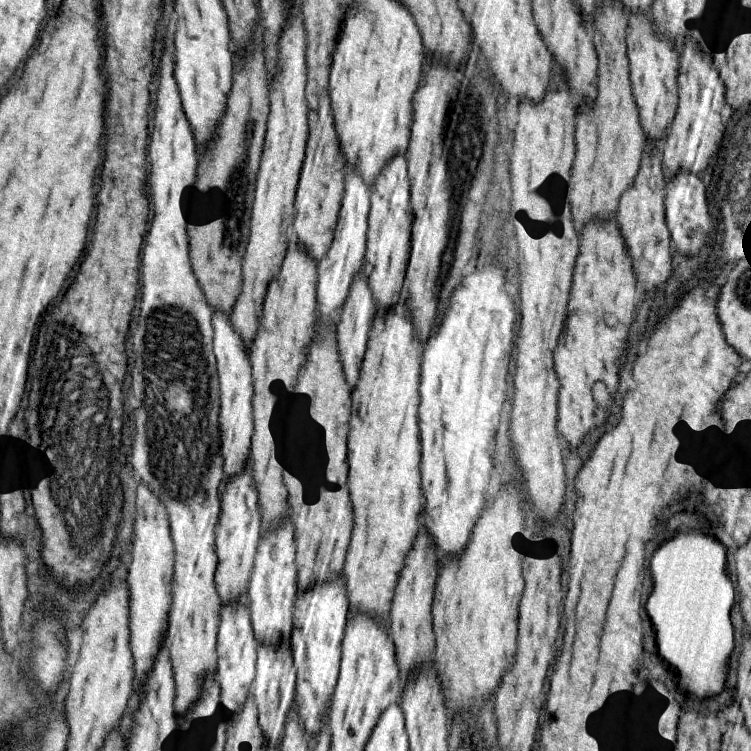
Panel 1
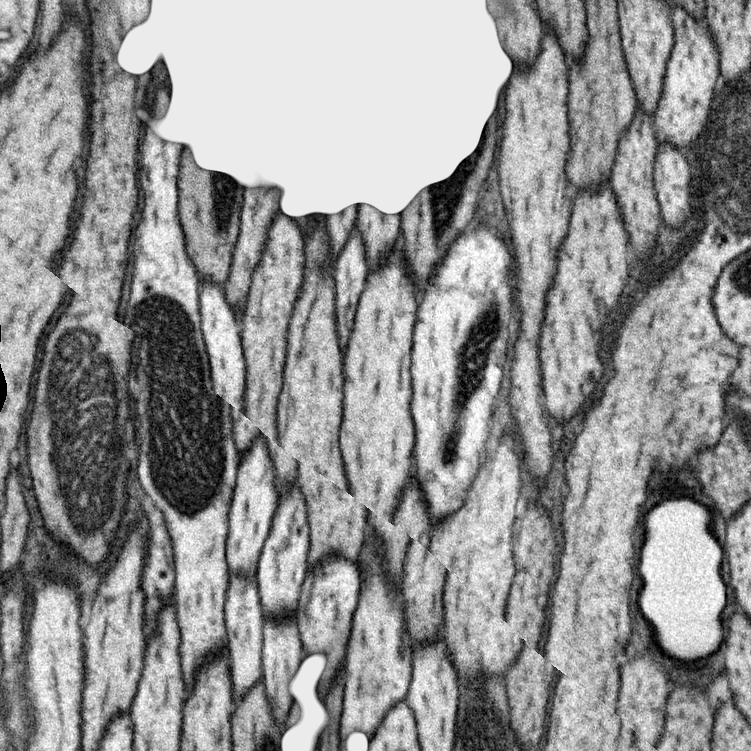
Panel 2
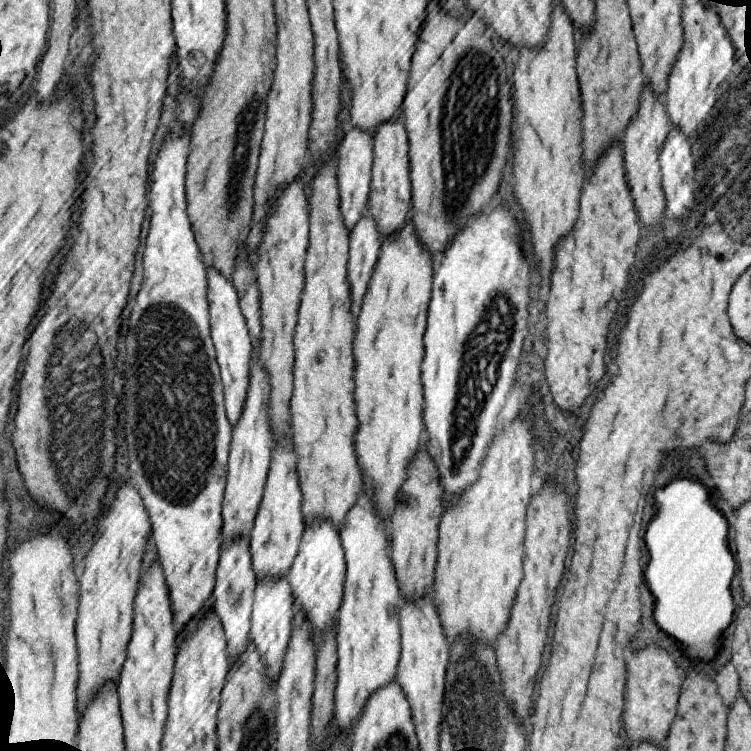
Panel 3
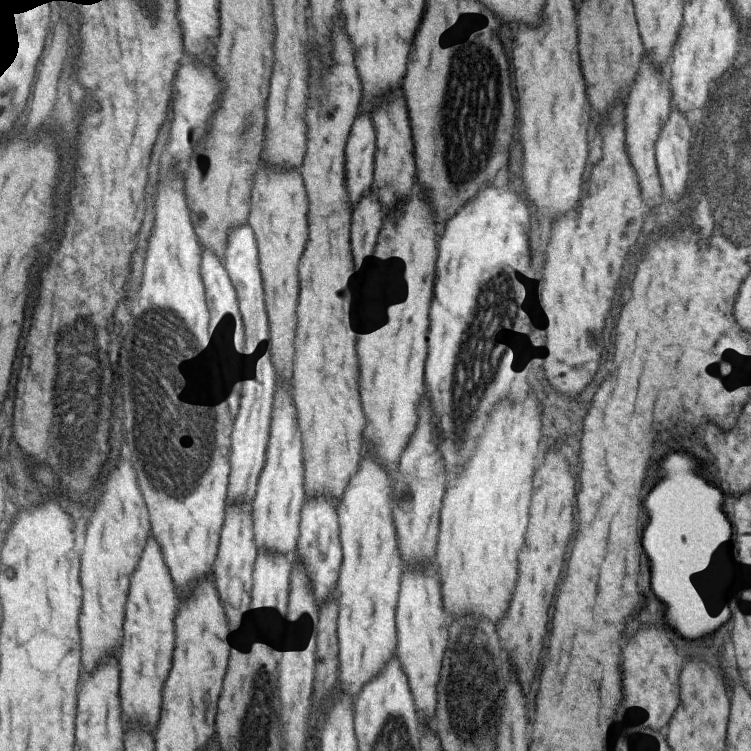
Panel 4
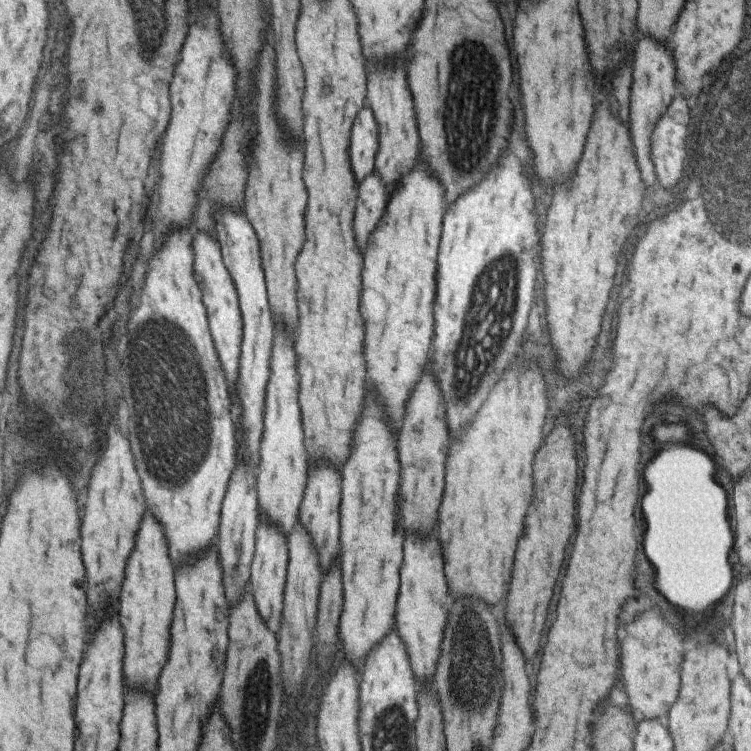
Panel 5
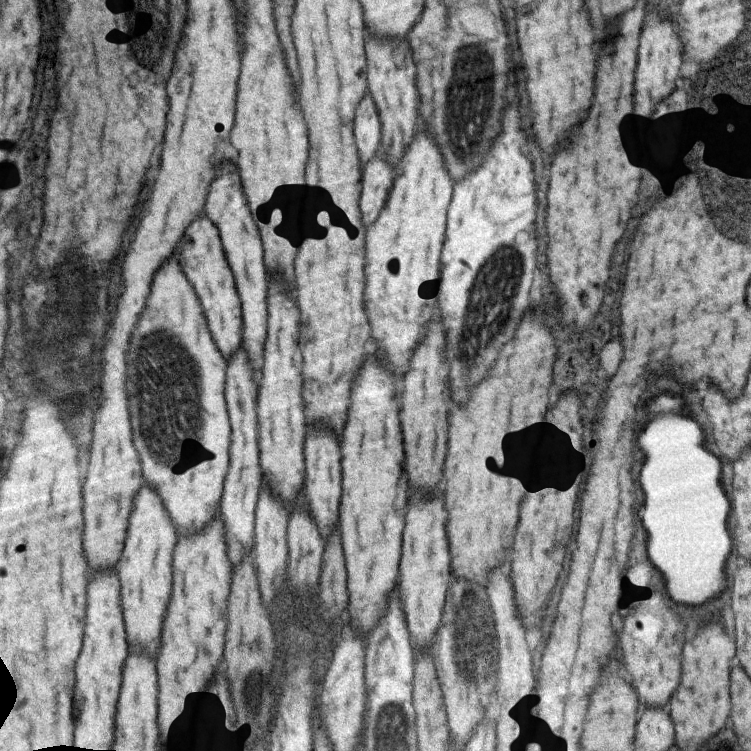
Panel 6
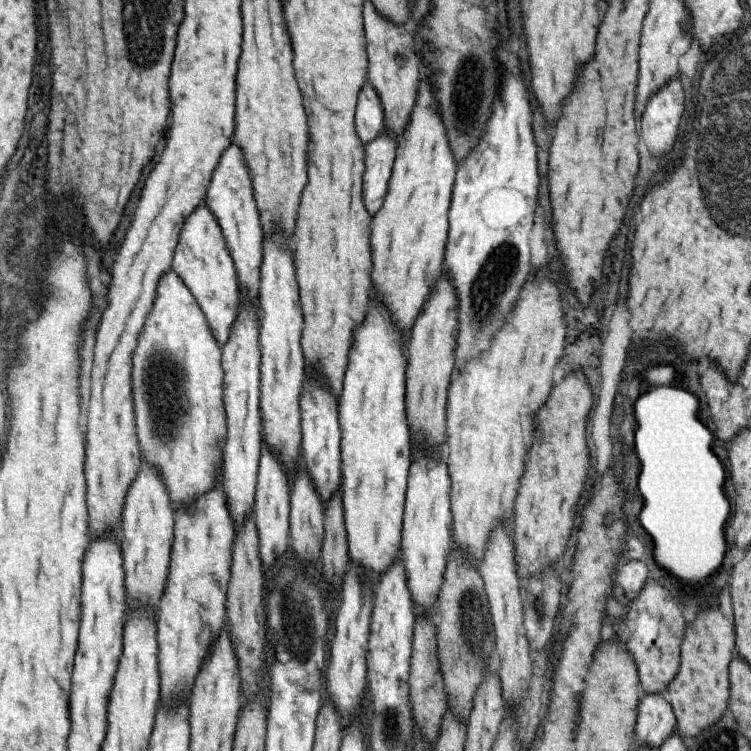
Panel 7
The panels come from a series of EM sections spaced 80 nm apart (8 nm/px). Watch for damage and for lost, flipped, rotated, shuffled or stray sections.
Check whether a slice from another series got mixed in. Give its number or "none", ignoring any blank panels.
none

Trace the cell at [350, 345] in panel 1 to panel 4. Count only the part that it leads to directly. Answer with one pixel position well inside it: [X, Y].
[366, 220]

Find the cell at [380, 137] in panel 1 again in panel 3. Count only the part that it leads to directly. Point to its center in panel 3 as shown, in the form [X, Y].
[378, 7]

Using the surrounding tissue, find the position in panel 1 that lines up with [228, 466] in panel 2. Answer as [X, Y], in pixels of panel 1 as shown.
[219, 458]

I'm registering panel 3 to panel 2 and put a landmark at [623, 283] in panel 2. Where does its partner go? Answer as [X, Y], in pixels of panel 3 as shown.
[632, 291]

